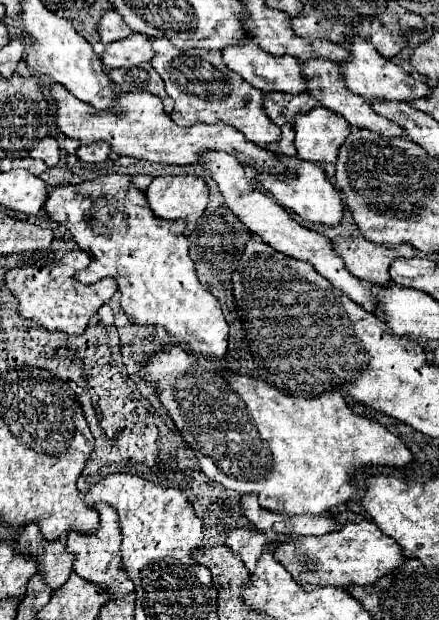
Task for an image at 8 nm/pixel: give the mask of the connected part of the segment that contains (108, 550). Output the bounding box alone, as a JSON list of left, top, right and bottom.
[66,502,134,599]

